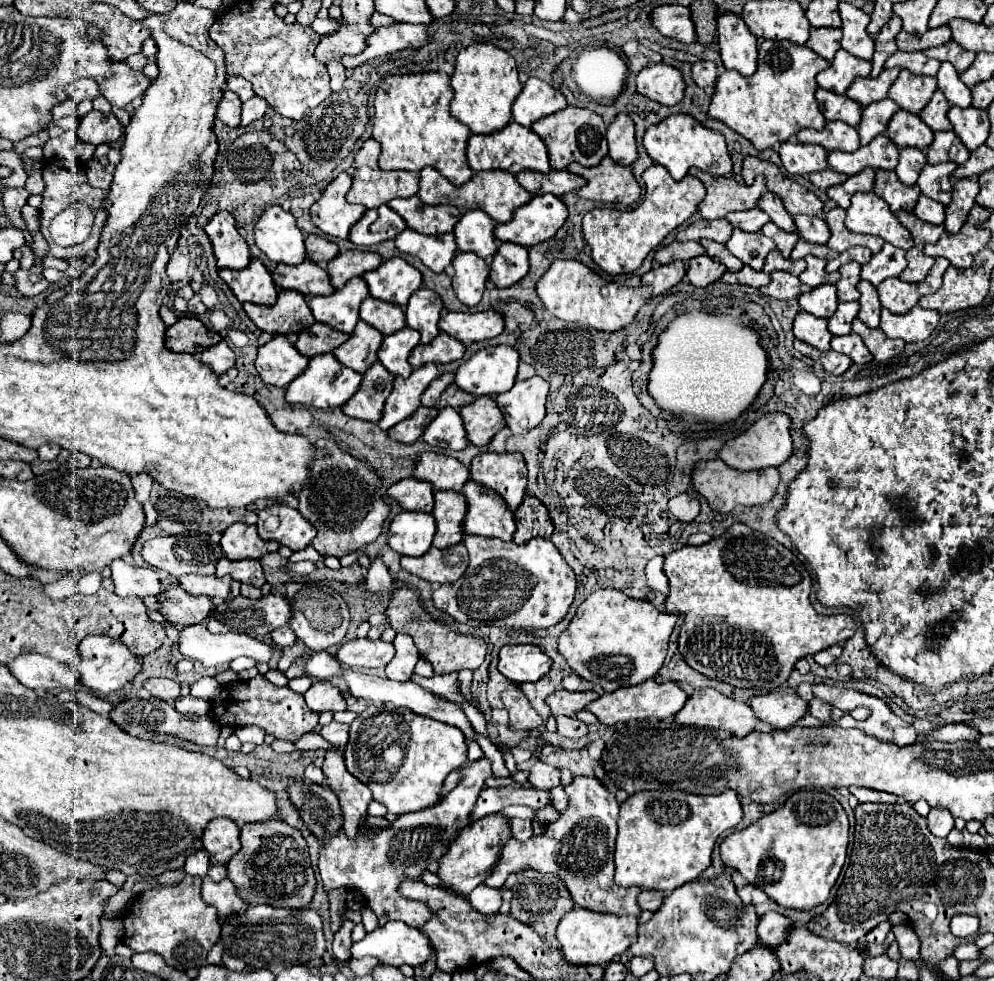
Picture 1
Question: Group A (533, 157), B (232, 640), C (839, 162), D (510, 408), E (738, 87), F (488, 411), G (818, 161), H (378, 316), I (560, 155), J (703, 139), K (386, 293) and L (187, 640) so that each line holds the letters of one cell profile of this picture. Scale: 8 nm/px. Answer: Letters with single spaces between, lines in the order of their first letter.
A
B L
C
D
E
F
G
H
I
J
K

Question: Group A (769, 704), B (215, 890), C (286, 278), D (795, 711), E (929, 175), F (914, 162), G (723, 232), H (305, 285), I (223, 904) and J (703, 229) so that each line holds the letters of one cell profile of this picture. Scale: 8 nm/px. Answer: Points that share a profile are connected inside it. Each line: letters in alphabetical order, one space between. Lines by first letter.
A D
B I
C H
E
F
G J

